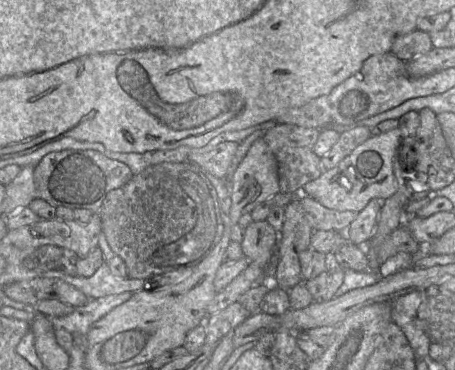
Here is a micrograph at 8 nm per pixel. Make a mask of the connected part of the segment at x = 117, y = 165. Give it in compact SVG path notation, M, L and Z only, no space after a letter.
M95 150L52 152L35 167L36 199L43 199L54 207L83 208L99 214L107 195L126 185L133 177L133 172L126 164Z

